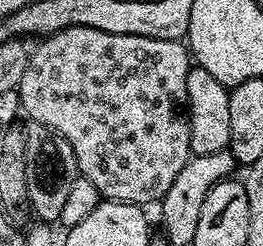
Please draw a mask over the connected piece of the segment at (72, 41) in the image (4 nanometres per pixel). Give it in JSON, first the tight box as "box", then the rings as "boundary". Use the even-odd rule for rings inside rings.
{"box":[16,27,192,207],"boundary":[[[68,27],[56,31],[51,37],[41,38],[33,46],[30,54],[30,66],[24,71],[24,79],[20,79],[16,90],[16,98],[22,104],[24,112],[30,116],[29,120],[36,125],[43,125],[56,135],[68,139],[72,151],[76,155],[78,172],[88,179],[100,191],[100,195],[108,201],[119,201],[129,205],[149,207],[150,204],[161,202],[168,187],[176,180],[176,175],[184,171],[184,167],[192,156],[190,151],[190,117],[186,114],[186,100],[188,99],[188,71],[192,68],[190,50],[181,40],[161,41],[140,35],[124,35],[123,33],[109,33],[100,31],[96,27]]]}

